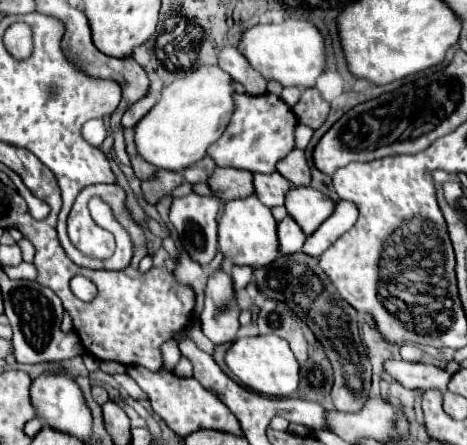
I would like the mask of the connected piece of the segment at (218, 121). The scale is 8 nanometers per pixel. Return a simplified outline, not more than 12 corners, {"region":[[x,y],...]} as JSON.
{"region":[[199,68],[163,88],[137,152],[175,172],[199,162],[235,108],[233,78]]}

